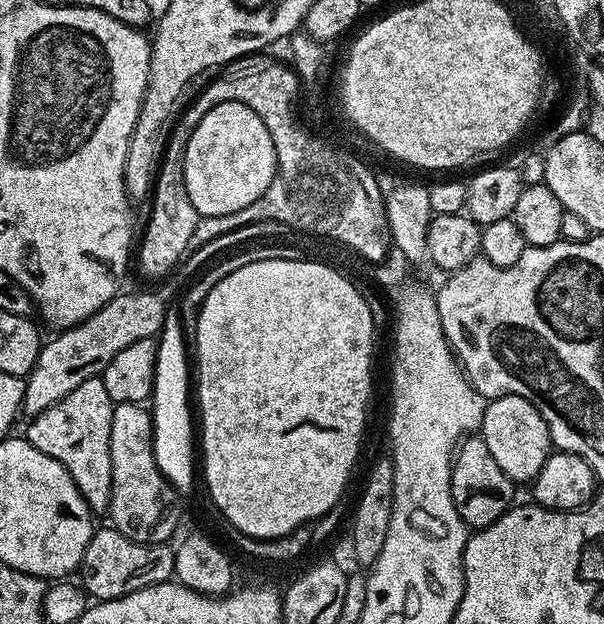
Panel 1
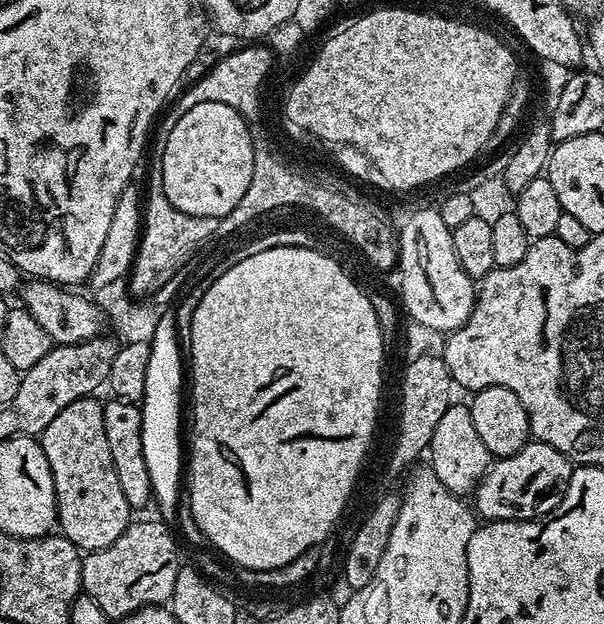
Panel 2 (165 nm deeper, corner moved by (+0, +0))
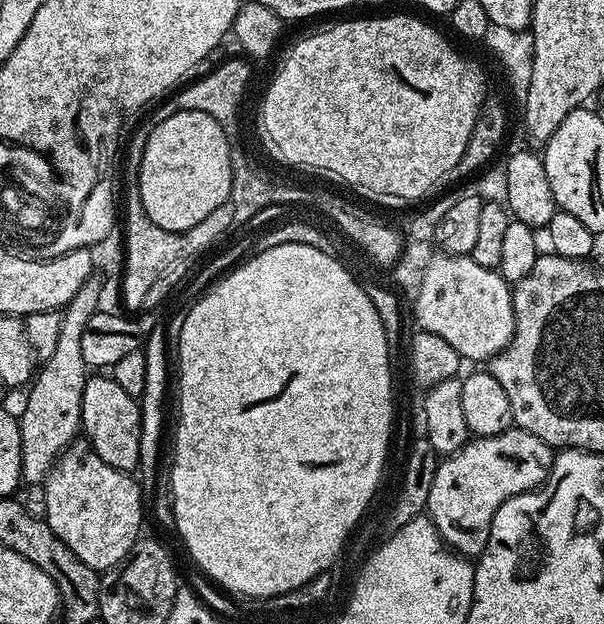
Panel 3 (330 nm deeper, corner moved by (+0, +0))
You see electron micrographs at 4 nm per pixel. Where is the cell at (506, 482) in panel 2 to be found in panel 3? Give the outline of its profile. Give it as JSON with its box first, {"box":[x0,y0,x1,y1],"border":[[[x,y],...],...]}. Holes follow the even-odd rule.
{"box":[426,426,554,558],"border":[[[515,426],[507,428],[502,434],[469,439],[458,451],[441,459],[434,482],[430,485],[426,515],[434,522],[438,534],[451,551],[465,558],[479,558],[490,538],[490,526],[496,511],[510,498],[540,487],[550,474],[553,459],[554,449],[542,442],[542,438],[534,438],[534,434]]]}

